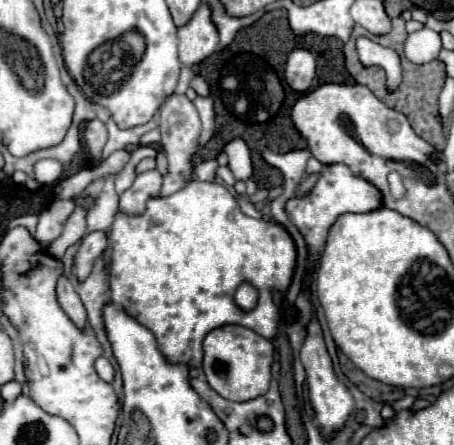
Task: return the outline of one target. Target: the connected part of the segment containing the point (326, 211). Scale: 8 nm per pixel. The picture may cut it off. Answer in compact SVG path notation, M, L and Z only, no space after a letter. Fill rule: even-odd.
M326 165L318 177L318 183L306 197L290 199L286 203L286 213L304 235L310 247L310 257L318 259L324 249L330 227L342 213L368 213L378 207L382 207L382 193L372 183L352 175L346 165Z

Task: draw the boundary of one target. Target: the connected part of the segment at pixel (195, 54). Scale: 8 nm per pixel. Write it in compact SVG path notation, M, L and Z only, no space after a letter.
M200 5L192 19L178 29L178 37L178 59L186 67L200 63L216 51L218 31L212 25L208 5Z

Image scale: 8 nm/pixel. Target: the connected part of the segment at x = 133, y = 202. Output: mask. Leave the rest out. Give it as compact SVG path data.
M156 169L140 173L134 179L132 187L120 195L118 211L122 211L124 215L142 214L148 199L160 195L160 187L162 187L162 175Z

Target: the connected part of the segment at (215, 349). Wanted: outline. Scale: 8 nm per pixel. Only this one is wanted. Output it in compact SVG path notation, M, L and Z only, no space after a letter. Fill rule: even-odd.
M222 325L212 329L204 339L204 375L210 387L228 401L250 401L264 395L270 387L270 367L274 345L270 339L240 325Z

